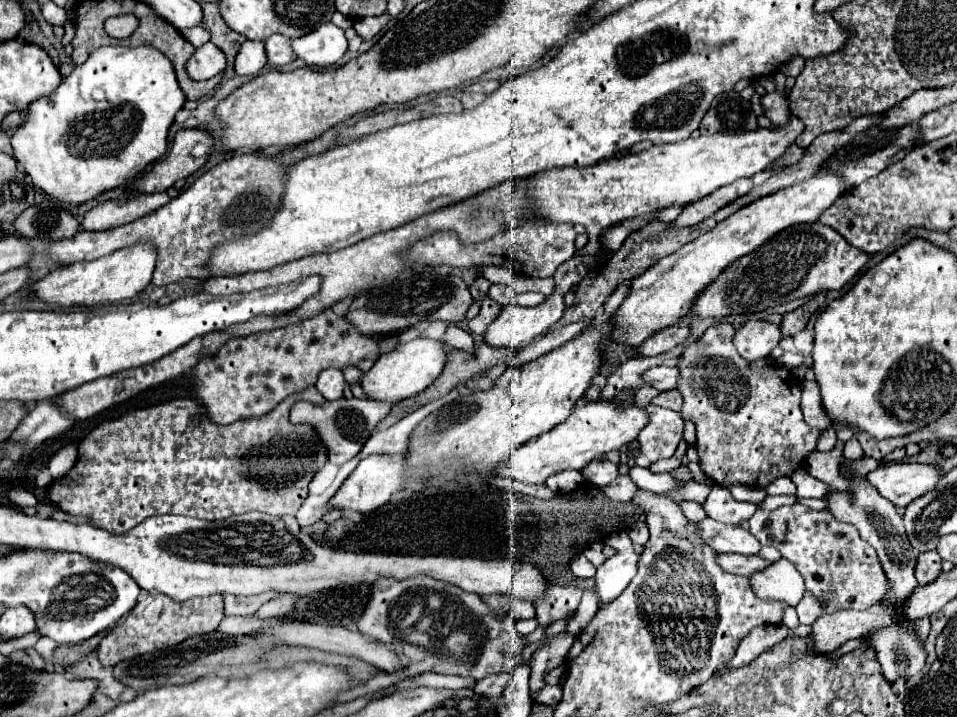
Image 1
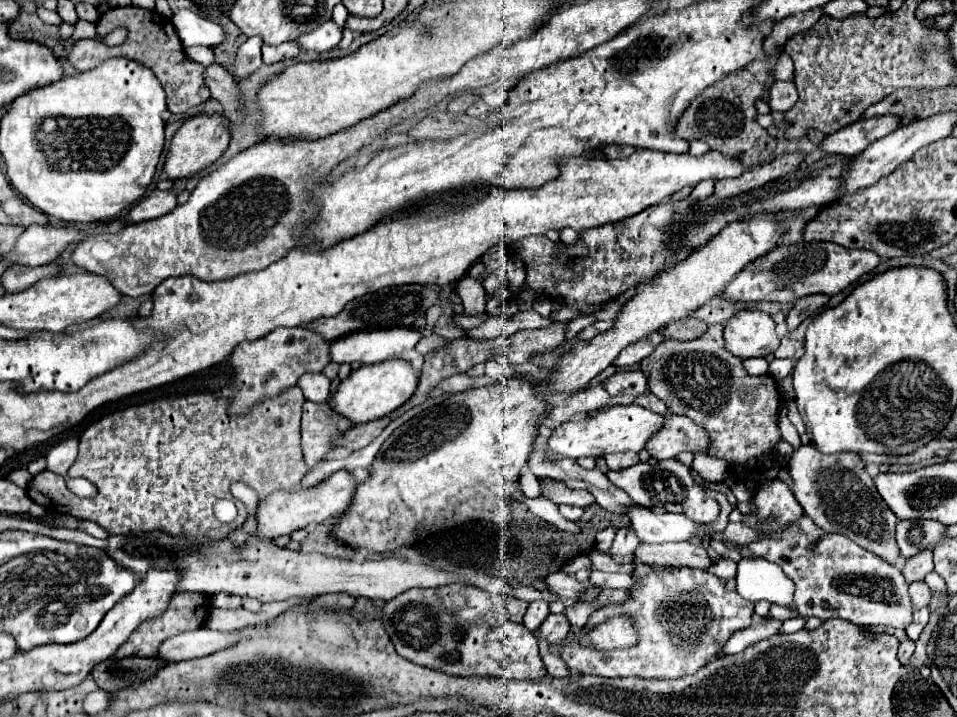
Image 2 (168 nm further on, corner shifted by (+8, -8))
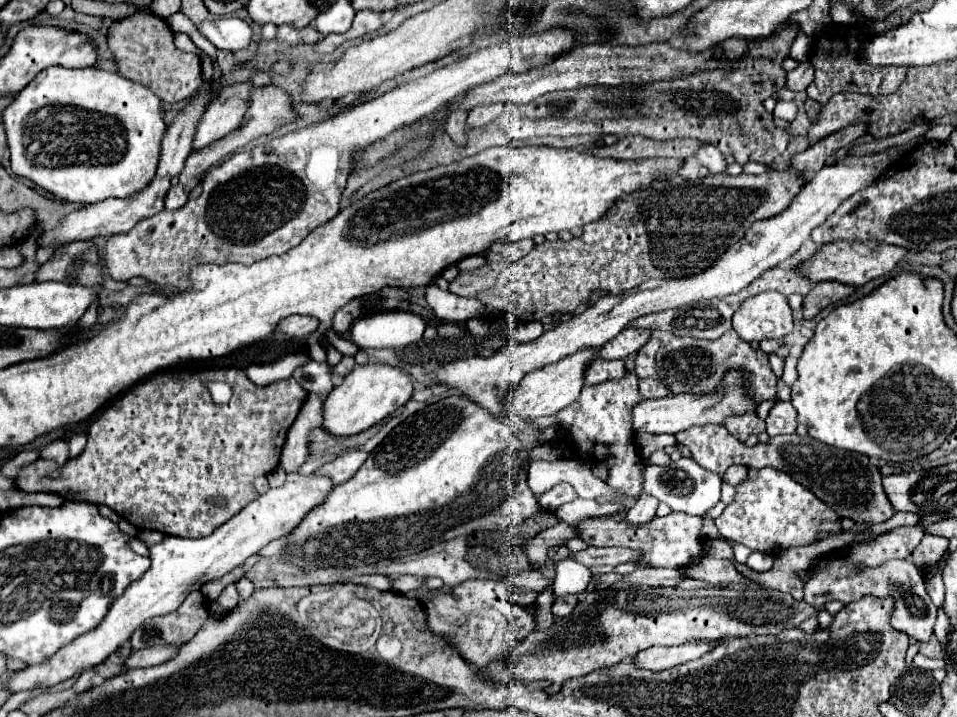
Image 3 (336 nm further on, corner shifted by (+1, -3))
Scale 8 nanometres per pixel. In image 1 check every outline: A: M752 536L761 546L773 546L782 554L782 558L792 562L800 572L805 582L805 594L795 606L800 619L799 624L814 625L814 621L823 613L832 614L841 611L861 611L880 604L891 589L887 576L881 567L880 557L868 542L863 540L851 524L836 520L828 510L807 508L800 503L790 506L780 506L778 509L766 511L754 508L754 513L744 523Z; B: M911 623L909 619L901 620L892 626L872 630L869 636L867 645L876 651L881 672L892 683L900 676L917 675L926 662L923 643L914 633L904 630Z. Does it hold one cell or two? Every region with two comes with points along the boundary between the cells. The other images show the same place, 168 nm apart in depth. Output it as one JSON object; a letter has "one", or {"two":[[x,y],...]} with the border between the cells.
{"A":{"two":[[805,591],[809,591],[816,598],[822,605],[824,612]]},"B":"one"}

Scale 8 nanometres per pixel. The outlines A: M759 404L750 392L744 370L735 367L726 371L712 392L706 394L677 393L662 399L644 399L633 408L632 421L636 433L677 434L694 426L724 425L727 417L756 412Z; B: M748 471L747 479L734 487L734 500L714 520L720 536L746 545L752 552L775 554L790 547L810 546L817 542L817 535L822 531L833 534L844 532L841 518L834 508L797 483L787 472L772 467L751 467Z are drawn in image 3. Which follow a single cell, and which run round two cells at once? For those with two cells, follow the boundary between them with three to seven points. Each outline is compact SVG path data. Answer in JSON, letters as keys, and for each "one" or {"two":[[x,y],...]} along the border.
{"A":"one","B":"one"}

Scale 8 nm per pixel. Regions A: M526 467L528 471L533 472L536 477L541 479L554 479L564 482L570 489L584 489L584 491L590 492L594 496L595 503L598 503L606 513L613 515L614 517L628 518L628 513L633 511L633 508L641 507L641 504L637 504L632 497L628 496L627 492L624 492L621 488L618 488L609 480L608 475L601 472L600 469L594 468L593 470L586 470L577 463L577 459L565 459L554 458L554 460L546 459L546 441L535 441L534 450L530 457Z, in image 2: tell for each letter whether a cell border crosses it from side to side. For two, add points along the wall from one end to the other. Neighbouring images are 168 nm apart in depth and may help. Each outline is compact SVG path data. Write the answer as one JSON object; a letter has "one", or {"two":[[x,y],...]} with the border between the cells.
{"A":"one"}

